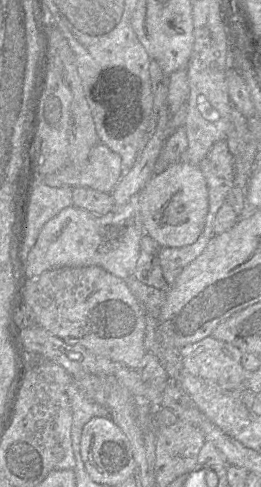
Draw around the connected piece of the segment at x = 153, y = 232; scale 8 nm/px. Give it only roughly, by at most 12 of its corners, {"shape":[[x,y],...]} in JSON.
{"shape":[[199,166],[155,173],[139,193],[160,247],[194,243],[209,207]]}

